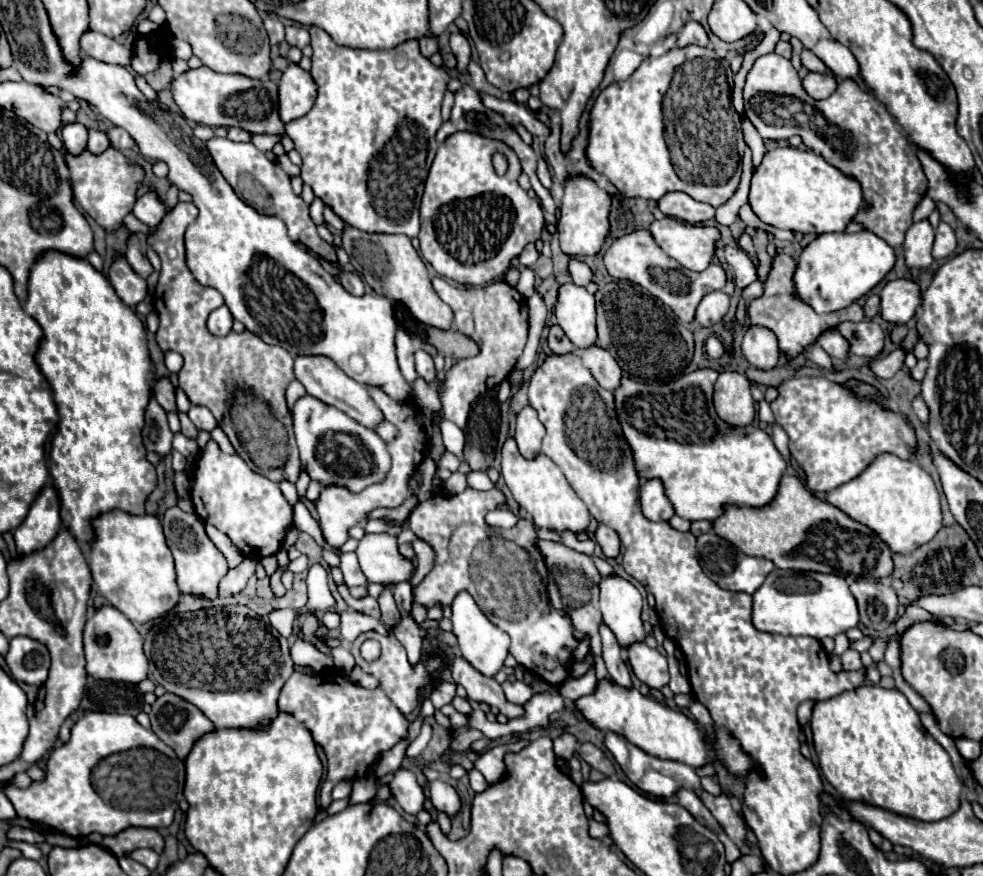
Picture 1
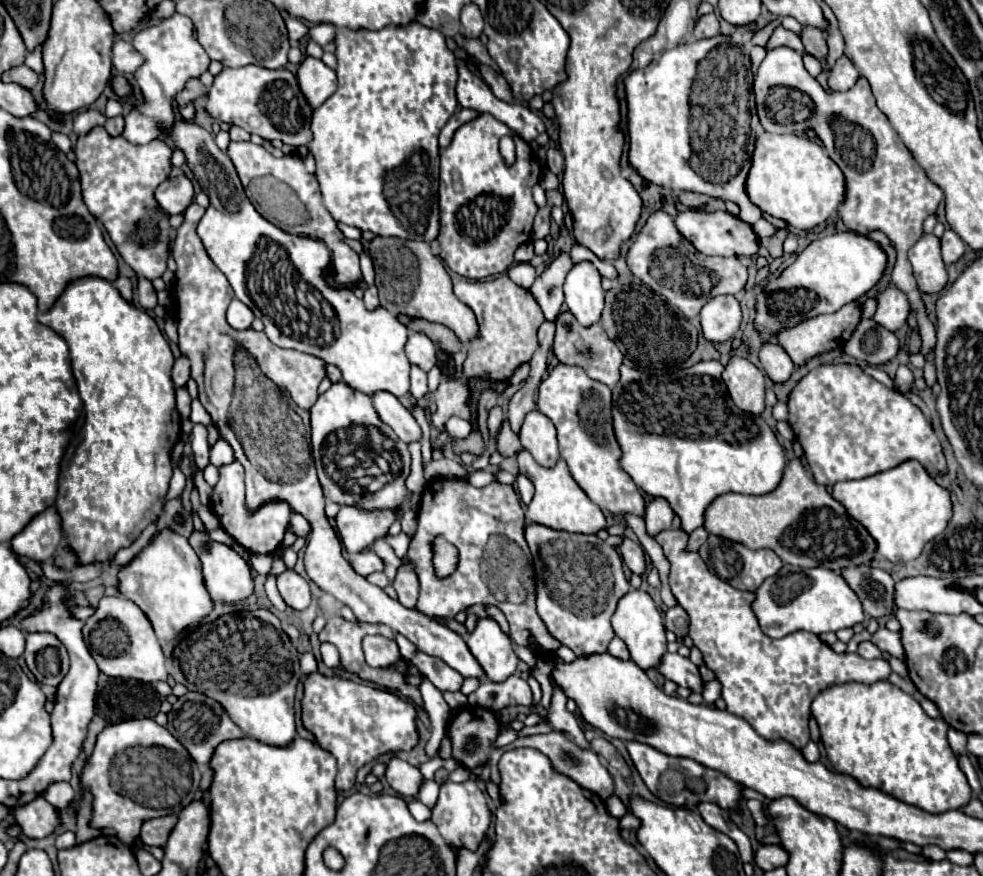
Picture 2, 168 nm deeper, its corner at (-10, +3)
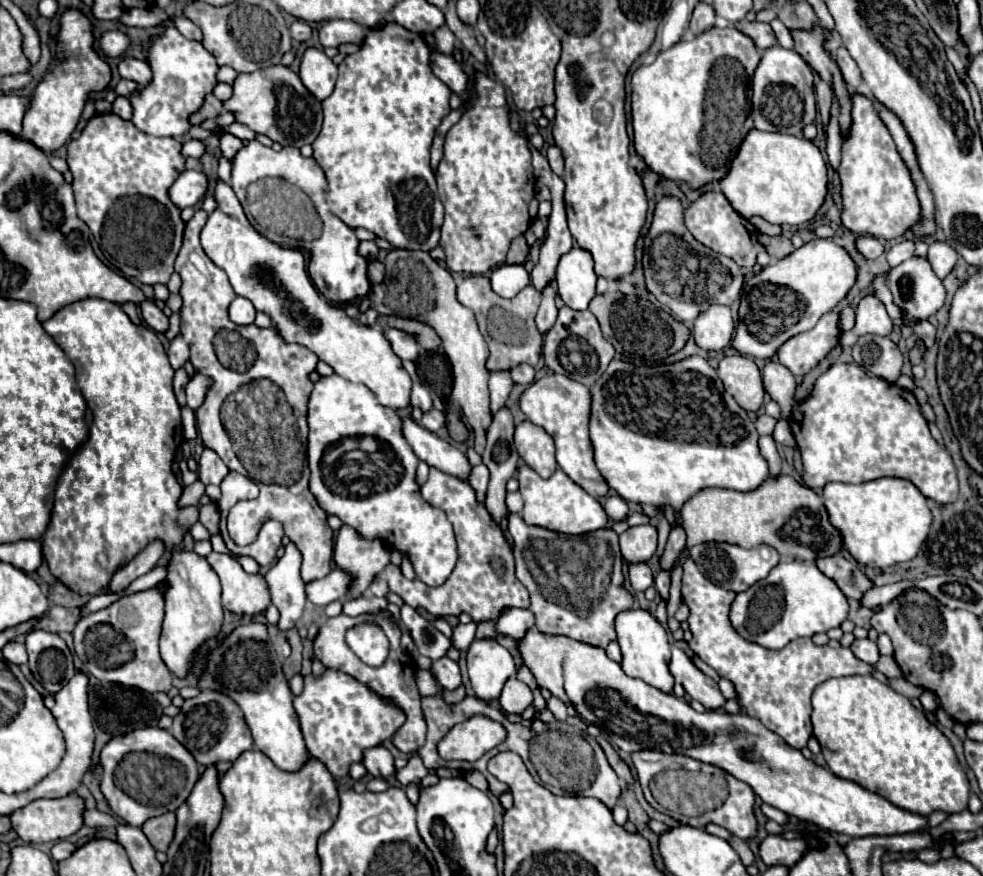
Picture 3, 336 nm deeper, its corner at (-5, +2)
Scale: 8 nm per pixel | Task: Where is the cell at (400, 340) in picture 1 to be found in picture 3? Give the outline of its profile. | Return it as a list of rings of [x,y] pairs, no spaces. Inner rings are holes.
[[[415,384],[411,392],[411,406],[421,408],[421,412],[429,412],[433,408],[433,398],[423,384]]]

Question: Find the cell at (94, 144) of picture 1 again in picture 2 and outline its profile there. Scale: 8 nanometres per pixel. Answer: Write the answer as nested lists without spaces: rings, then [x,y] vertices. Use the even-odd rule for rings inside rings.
[[[118,115],[118,117],[112,117],[112,119],[106,119],[106,123],[104,123],[104,129],[112,135],[112,137],[118,137],[118,135],[122,135],[122,131],[124,131],[124,117],[122,115]]]

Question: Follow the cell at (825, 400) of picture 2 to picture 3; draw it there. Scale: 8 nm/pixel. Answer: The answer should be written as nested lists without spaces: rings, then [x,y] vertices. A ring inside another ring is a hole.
[[[835,362],[813,386],[811,396],[801,402],[789,426],[797,440],[803,458],[803,484],[811,490],[823,488],[827,482],[849,482],[861,484],[869,480],[877,480],[883,476],[905,478],[913,482],[919,492],[927,500],[935,500],[939,504],[951,504],[957,500],[959,484],[957,484],[957,470],[949,452],[935,442],[929,432],[929,424],[921,414],[921,408],[913,396],[913,392],[903,390],[883,378],[867,376],[861,366],[857,364],[843,364]]]

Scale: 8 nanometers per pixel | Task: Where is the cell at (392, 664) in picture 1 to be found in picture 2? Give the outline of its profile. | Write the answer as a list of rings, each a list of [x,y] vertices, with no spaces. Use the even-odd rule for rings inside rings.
[[[368,635],[362,641],[366,663],[370,667],[390,667],[400,659],[400,649],[394,639],[386,639],[382,635]]]

